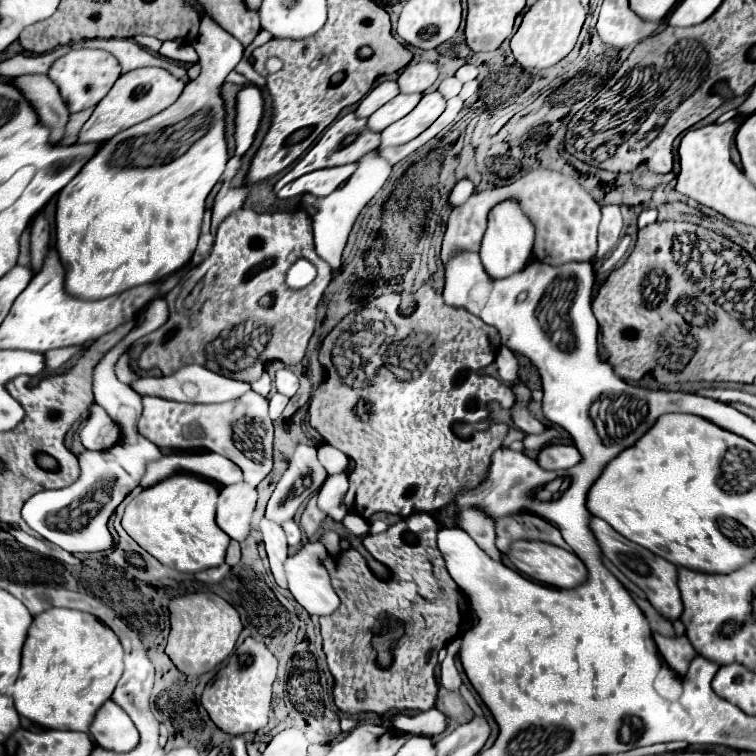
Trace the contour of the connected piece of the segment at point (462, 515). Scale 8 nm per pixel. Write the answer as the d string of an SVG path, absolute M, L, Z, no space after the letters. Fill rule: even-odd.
M475 508L459 510L459 528L469 532L469 536L495 560L501 560L501 552L495 546L495 522Z

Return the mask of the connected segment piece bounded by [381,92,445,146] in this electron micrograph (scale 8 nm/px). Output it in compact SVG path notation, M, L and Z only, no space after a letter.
M425 92L419 104L401 120L381 132L381 146L399 146L419 136L445 110L445 98L439 92Z

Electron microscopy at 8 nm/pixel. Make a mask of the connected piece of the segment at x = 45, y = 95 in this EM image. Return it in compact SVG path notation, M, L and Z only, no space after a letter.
M17 76L9 80L13 88L17 88L25 100L33 102L33 110L39 114L43 124L51 128L51 144L59 144L63 140L63 128L67 122L69 110L61 100L55 84L47 76Z

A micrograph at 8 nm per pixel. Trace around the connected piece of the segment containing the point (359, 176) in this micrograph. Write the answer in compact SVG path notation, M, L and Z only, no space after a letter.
M373 152L363 156L363 160L359 160L359 168L355 170L355 174L349 178L349 182L345 182L345 186L337 188L335 192L331 192L325 198L313 198L313 196L303 196L301 206L305 206L305 210L309 214L313 214L313 232L315 232L315 250L317 254L331 266L333 272L339 272L341 268L341 254L343 248L347 244L349 232L359 216L359 212L369 204L369 200L381 190L381 186L387 182L391 174L391 166L389 162L381 160L379 156L375 156Z

